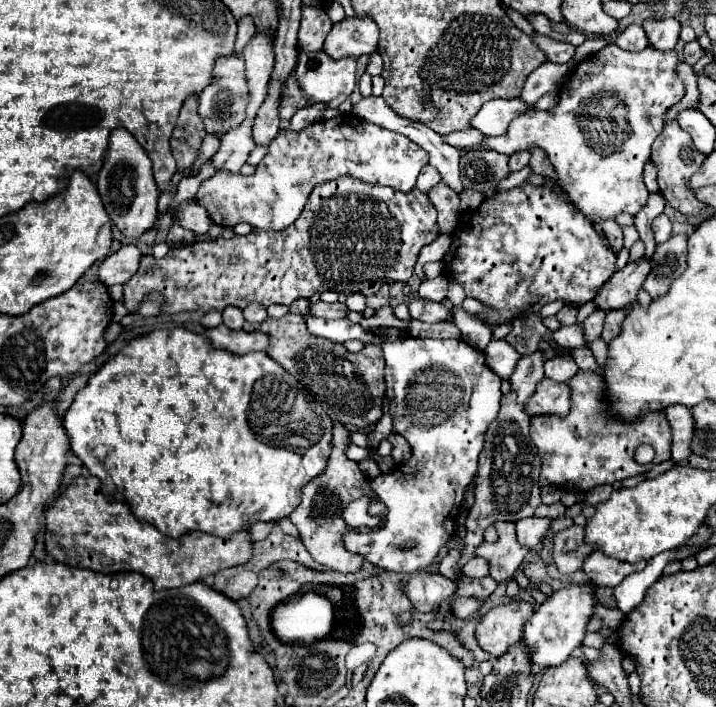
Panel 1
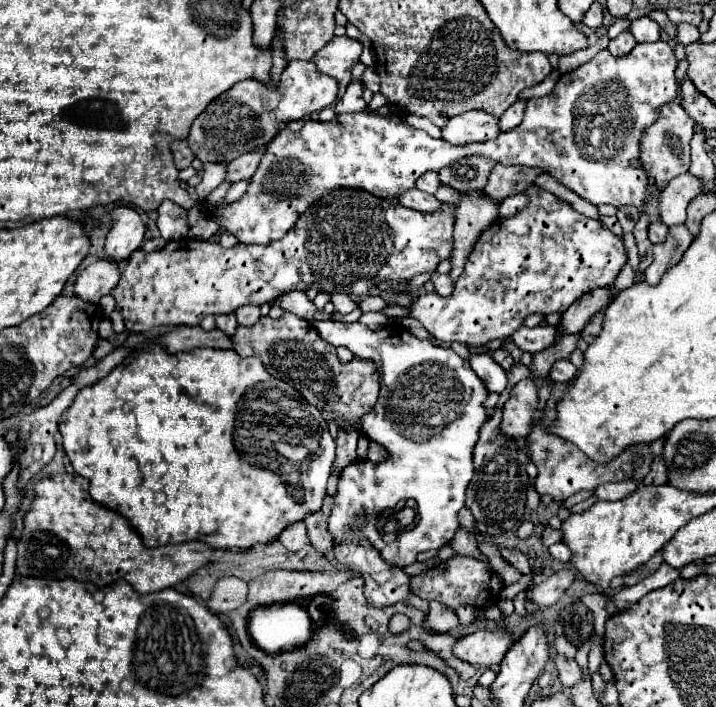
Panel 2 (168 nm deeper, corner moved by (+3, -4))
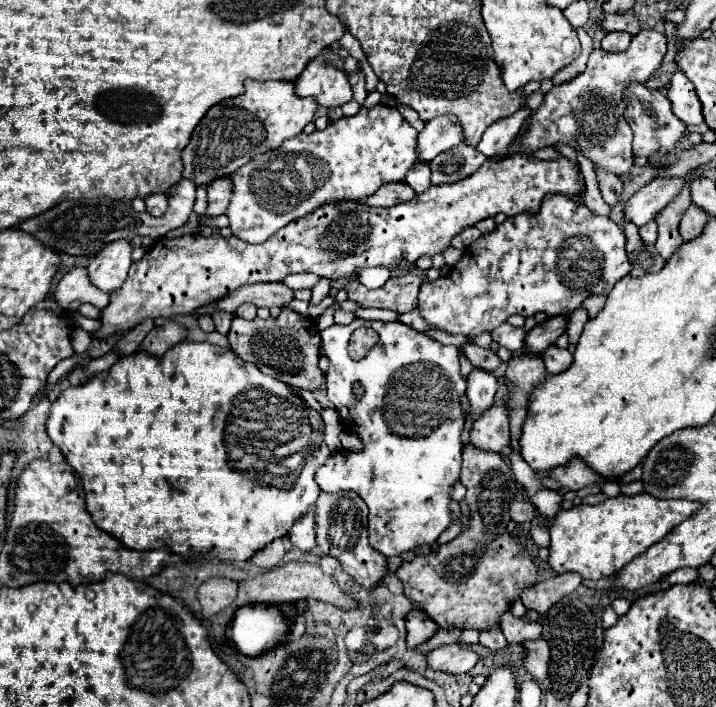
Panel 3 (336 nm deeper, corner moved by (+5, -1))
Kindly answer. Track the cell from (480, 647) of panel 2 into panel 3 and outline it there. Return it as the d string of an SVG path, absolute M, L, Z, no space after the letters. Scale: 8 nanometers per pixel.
M450 644L450 646L440 646L436 650L432 650L426 656L426 664L432 670L444 672L444 674L464 674L470 672L470 668L478 662L478 656L460 646L460 644Z

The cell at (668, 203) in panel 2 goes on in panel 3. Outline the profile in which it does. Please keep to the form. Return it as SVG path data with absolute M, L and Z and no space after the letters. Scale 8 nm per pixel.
M682 178L648 182L624 204L624 210L622 210L624 218L636 224L638 228L644 226L646 222L654 220L656 212L660 212L660 208L664 208L664 204L668 204L668 200L672 200L682 186L684 186Z

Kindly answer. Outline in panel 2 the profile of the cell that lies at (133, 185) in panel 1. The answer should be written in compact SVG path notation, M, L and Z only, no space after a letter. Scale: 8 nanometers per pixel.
M120 205L110 211L112 227L106 235L106 253L114 261L126 261L144 243L146 225L140 213L130 205Z

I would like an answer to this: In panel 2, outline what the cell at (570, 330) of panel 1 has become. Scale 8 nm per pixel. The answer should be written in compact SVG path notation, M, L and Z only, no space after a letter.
M522 327L518 329L512 337L510 337L522 351L530 351L530 353L538 353L544 351L546 347L554 345L558 339L558 329L556 327Z

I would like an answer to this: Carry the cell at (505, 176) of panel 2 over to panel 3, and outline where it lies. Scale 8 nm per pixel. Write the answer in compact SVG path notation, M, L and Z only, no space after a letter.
M510 154L500 160L486 160L472 176L442 186L430 186L426 192L414 196L408 202L400 202L390 208L368 208L360 202L344 204L326 204L304 218L298 218L284 228L280 228L272 238L260 246L252 246L236 236L182 236L182 238L162 238L158 240L142 260L130 266L130 274L124 286L110 294L110 304L100 312L100 328L94 332L98 338L108 338L116 332L132 330L140 320L146 318L168 318L174 314L192 314L196 308L226 296L228 292L254 282L280 282L284 276L294 272L312 272L316 276L326 276L330 280L352 278L358 268L366 266L388 266L394 270L412 270L414 260L420 256L434 256L444 252L450 246L450 240L468 226L474 226L478 220L496 216L504 212L506 216L518 214L536 214L542 206L542 200L548 194L564 194L568 198L582 196L584 176L574 160L558 156L554 160L538 160L534 156Z

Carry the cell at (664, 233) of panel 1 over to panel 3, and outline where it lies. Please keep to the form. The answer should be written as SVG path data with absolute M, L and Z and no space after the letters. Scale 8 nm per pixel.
M650 220L648 224L644 224L640 228L640 238L646 242L646 244L654 244L656 242L656 222Z

